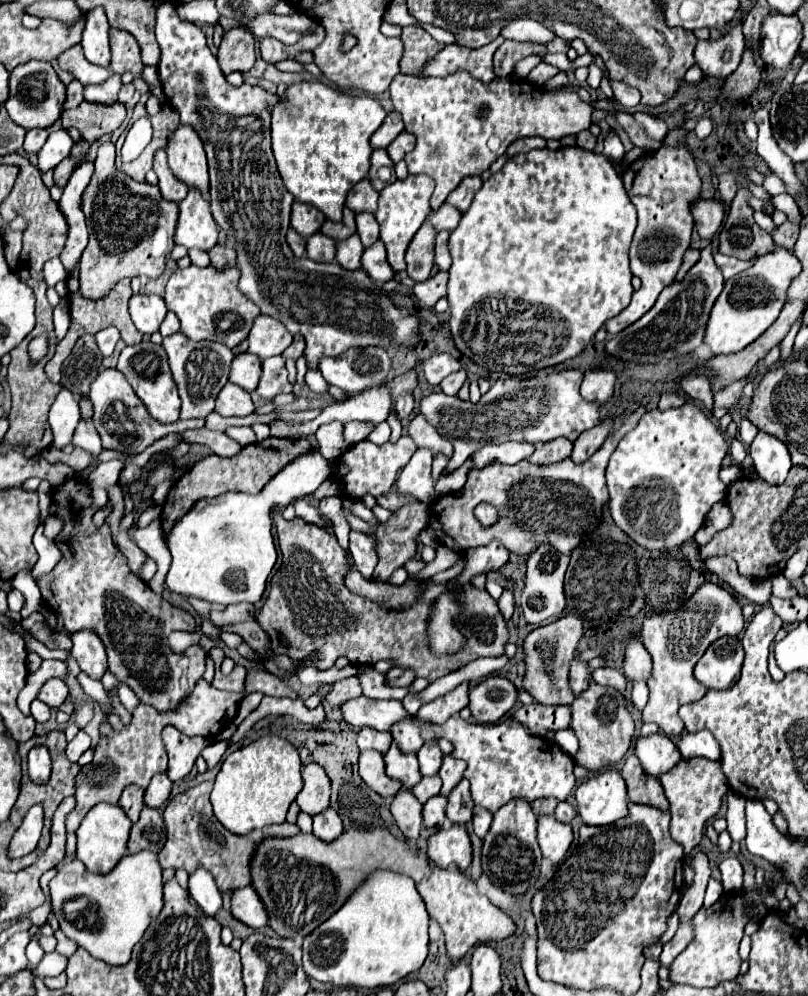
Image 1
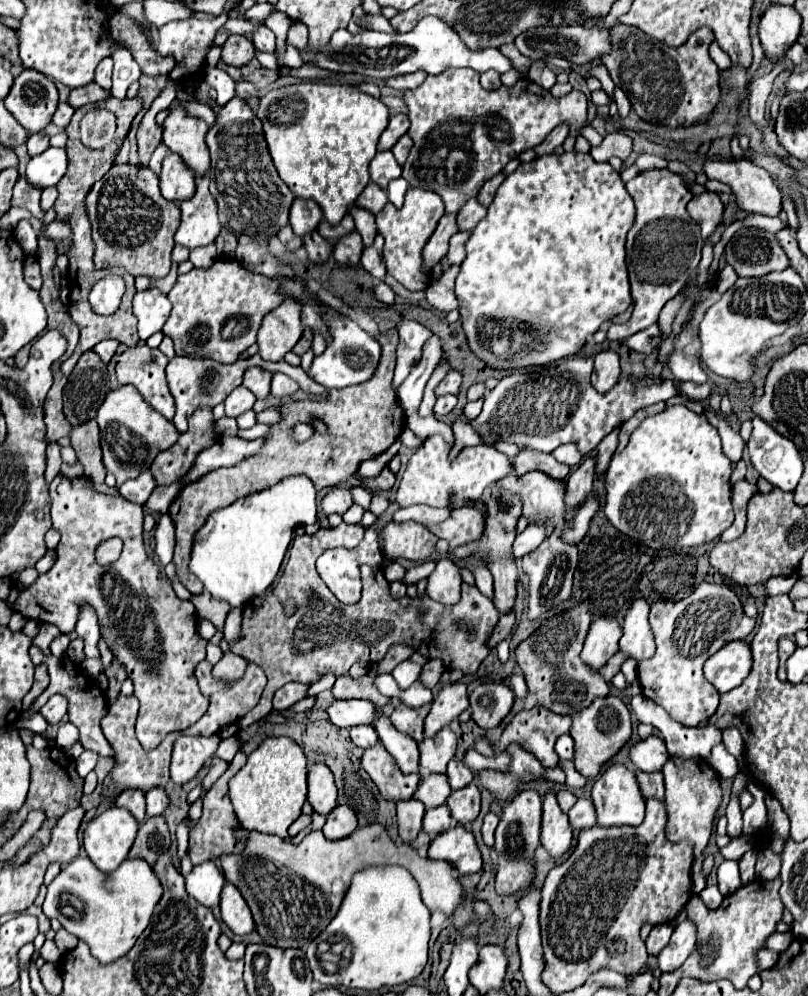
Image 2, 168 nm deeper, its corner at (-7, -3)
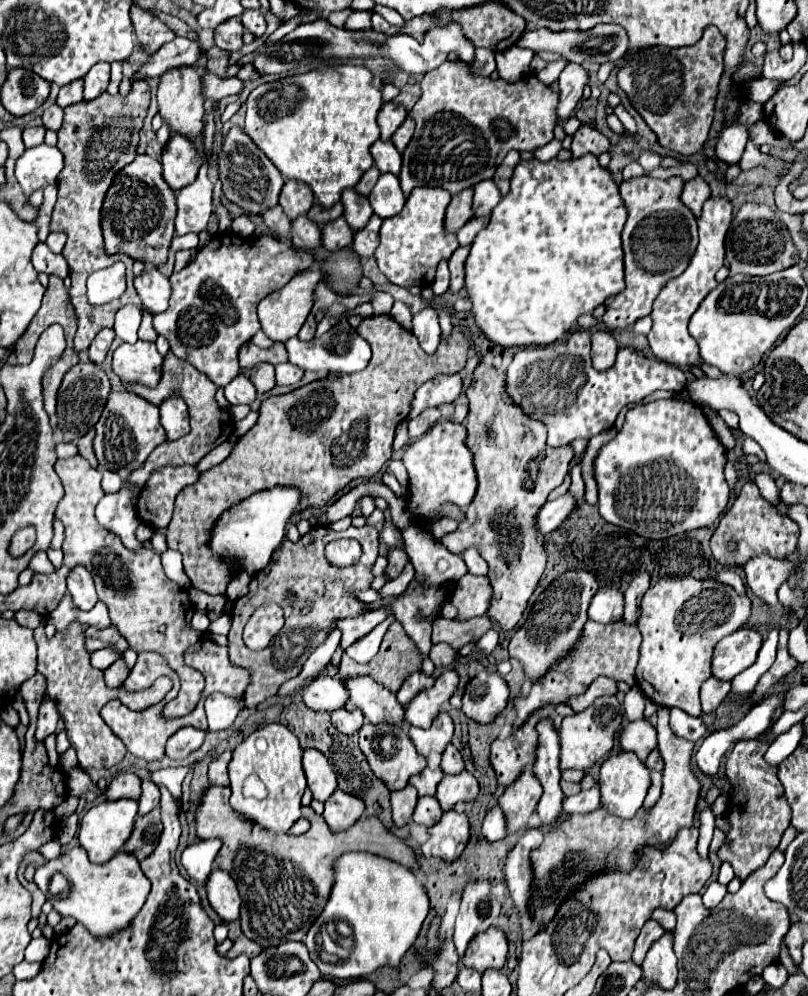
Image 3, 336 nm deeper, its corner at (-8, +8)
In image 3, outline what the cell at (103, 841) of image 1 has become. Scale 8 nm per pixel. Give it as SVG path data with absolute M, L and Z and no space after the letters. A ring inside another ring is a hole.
M115 800L115 802L101 802L97 806L93 806L91 810L87 810L87 814L81 820L79 826L79 842L81 846L87 850L89 860L95 864L103 864L107 862L111 856L115 856L115 852L119 852L125 844L125 840L131 836L133 832L133 822L137 816L137 802L135 800Z

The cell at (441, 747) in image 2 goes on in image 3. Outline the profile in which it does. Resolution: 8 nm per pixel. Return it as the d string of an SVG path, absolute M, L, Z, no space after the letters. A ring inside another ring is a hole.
M443 712L443 714L439 714L433 720L431 728L427 728L427 730L411 726L409 736L411 736L415 748L419 750L419 754L423 754L423 756L429 756L431 752L439 752L441 754L443 748L453 738L453 720L449 718L449 714Z

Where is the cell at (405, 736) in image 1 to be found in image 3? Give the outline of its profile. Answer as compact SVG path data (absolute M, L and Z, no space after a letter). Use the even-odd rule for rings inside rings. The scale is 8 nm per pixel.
M417 670L417 672L413 672L411 676L407 676L407 682L403 682L403 686L401 686L399 692L397 692L397 700L399 700L401 704L407 704L407 702L409 702L413 696L417 696L423 688L433 686L433 682L435 682L433 676L427 676L423 670Z

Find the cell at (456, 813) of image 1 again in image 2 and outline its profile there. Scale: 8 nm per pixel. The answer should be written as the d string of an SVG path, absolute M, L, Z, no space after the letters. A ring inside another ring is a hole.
M470 783L464 789L452 791L446 803L450 807L452 821L458 825L468 825L480 813L480 789L474 783Z

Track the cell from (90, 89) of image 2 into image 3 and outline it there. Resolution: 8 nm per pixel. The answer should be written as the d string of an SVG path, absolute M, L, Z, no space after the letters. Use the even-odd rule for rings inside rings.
M75 80L75 82L67 84L67 86L63 86L59 90L59 96L57 96L57 104L61 108L71 106L71 104L81 102L81 100L83 100L83 80Z

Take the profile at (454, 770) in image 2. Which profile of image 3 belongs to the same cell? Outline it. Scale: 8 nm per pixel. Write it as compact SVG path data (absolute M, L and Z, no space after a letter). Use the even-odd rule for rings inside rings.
M447 744L443 756L441 756L441 764L439 768L445 772L445 774L459 774L465 770L463 766L463 758L459 754L459 750L453 746L453 744Z

